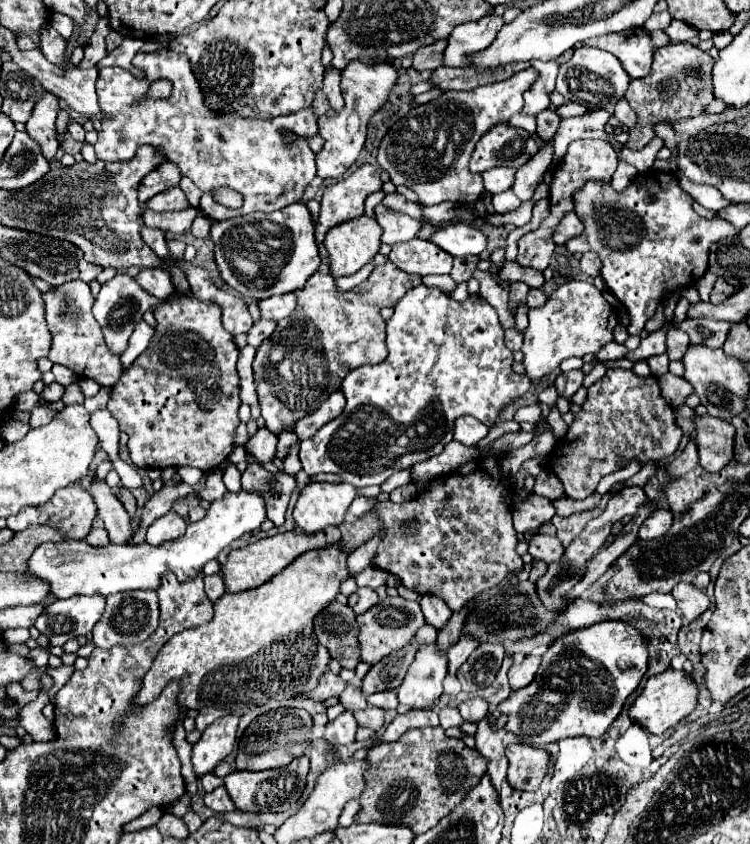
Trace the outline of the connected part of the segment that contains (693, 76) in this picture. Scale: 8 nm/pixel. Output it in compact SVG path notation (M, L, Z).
M671 43L655 51L653 67L647 77L629 83L625 99L637 113L637 125L629 129L629 149L643 149L655 137L657 123L679 123L683 119L701 115L707 103L711 103L711 67L709 53L697 49L691 43Z

